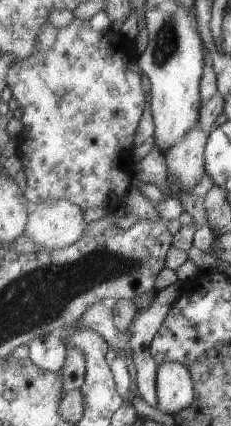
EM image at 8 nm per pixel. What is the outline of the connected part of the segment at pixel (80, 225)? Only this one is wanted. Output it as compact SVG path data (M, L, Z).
M48 200L44 203L31 208L31 219L28 220L28 238L36 240L36 244L44 246L44 249L57 250L67 248L79 242L84 236L88 222L84 218L84 208L74 204L72 200Z

